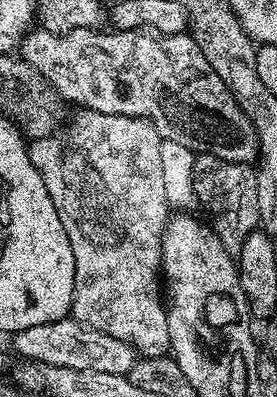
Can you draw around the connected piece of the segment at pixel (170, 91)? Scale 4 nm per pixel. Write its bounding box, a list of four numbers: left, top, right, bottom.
[18,27,260,164]

